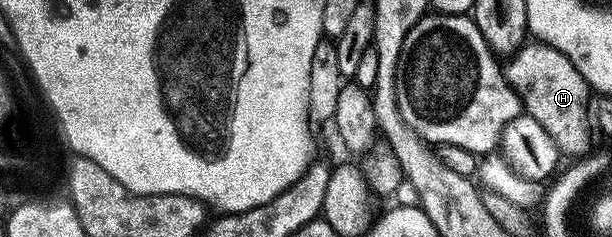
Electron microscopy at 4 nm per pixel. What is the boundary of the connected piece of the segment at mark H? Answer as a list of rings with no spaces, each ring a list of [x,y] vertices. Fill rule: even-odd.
[[[536,40],[523,46],[504,67],[505,79],[513,91],[520,96],[526,115],[533,117],[551,136],[560,153],[585,156],[590,153],[594,127],[591,125],[591,87],[585,77],[555,48]]]

